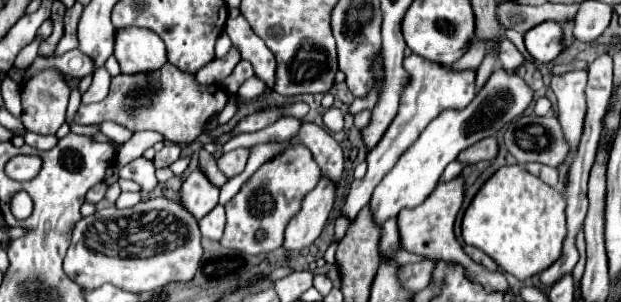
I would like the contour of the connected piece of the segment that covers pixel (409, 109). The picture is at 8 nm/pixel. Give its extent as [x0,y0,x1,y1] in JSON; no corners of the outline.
[343,55,475,219]

